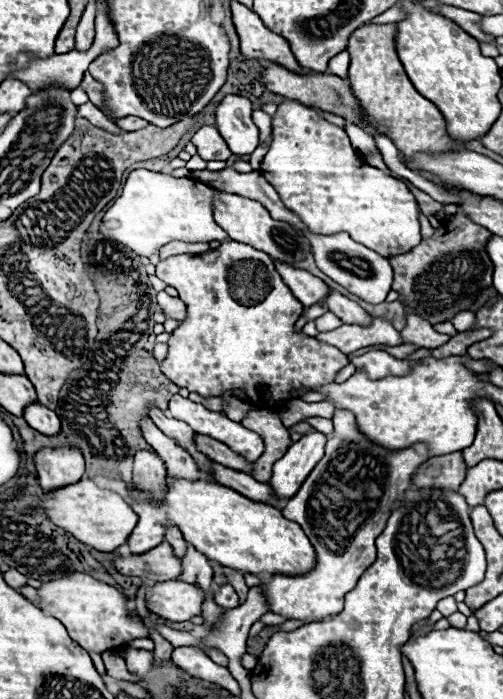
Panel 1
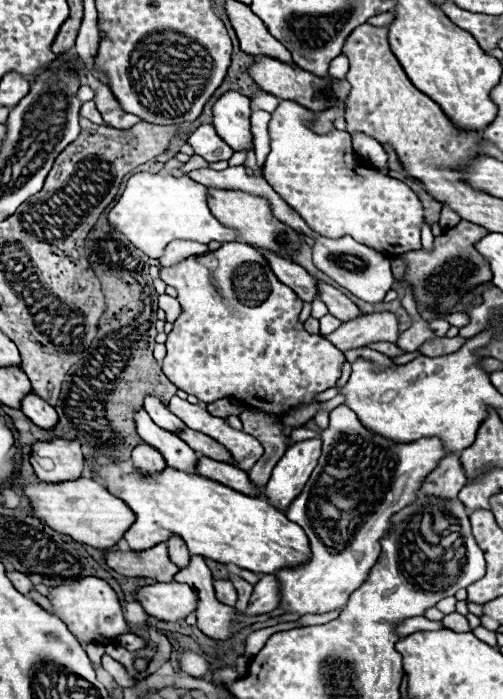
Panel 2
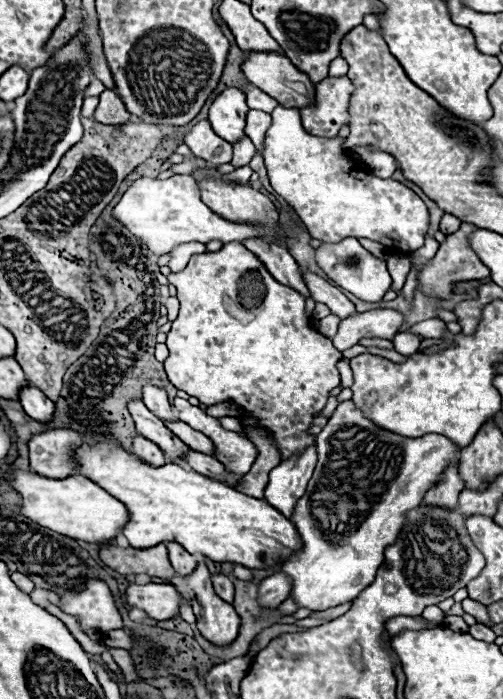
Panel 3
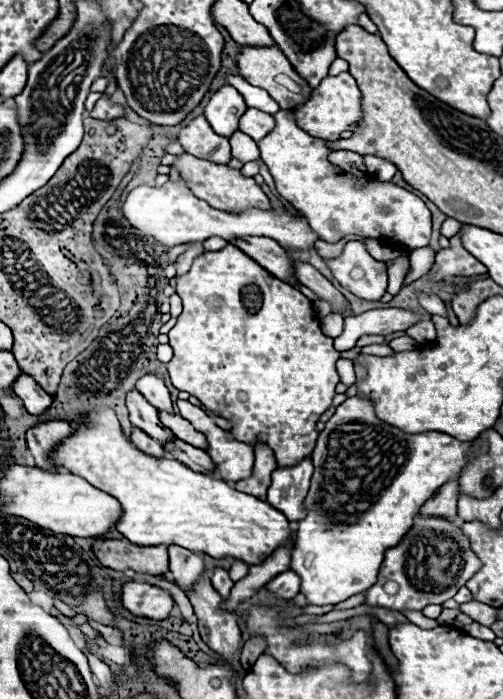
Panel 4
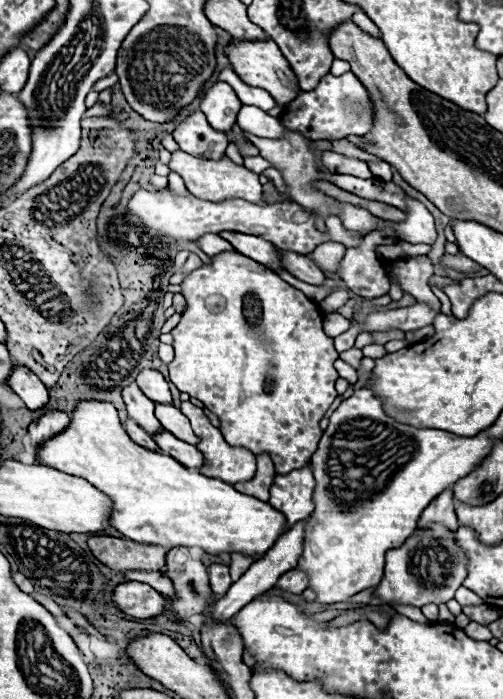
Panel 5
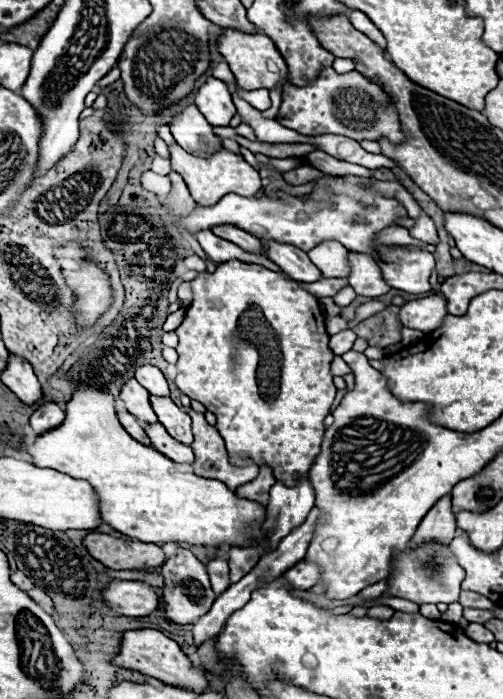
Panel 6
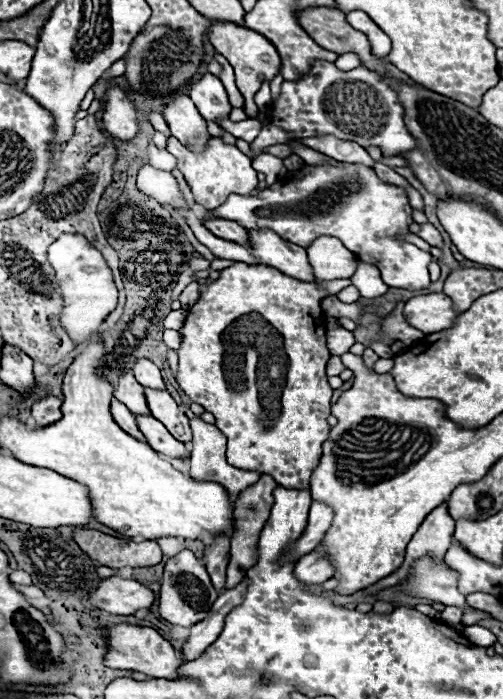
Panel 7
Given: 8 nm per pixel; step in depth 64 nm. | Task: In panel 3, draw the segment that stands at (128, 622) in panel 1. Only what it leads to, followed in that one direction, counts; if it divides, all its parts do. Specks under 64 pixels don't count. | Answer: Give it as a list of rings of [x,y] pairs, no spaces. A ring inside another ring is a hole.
[[[100,580],[86,584],[84,590],[62,596],[62,610],[80,618],[80,628],[94,628],[100,632],[122,628],[122,618],[116,610],[108,586]]]

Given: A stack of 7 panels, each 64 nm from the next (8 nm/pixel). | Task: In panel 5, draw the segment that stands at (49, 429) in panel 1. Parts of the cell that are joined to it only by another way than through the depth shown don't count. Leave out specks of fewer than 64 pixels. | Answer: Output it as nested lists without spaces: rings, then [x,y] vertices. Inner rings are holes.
[[[14,364],[12,374],[6,378],[6,384],[24,400],[30,410],[38,410],[48,402],[46,386],[26,366]]]

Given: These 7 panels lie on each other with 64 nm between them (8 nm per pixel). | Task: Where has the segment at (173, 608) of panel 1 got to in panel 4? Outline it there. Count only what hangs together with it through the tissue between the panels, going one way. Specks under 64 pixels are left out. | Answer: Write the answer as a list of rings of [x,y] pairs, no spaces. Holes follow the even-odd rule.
[[[140,582],[124,584],[120,600],[130,614],[142,616],[142,618],[154,618],[154,620],[168,618],[174,606],[174,600],[170,598],[168,592]]]

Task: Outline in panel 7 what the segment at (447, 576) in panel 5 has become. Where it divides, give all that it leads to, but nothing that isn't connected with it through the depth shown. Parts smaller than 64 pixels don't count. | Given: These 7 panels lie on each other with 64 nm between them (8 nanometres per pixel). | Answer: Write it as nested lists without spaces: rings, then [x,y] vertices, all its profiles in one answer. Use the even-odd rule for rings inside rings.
[[[420,558],[412,568],[412,576],[400,586],[412,596],[442,602],[446,606],[458,606],[462,610],[466,608],[466,598],[456,588],[456,572],[444,562]]]

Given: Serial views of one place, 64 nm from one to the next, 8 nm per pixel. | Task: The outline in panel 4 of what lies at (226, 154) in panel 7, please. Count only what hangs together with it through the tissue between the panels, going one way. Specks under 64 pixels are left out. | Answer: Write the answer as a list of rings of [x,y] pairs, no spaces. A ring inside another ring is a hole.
[[[178,154],[176,162],[172,164],[180,172],[180,176],[188,182],[188,188],[200,198],[206,200],[210,206],[220,208],[220,210],[232,210],[232,212],[242,212],[250,206],[260,208],[260,210],[270,210],[268,196],[262,192],[262,188],[256,184],[252,176],[244,176],[242,170],[230,168],[228,164],[214,164],[202,158],[194,158],[190,154]]]

